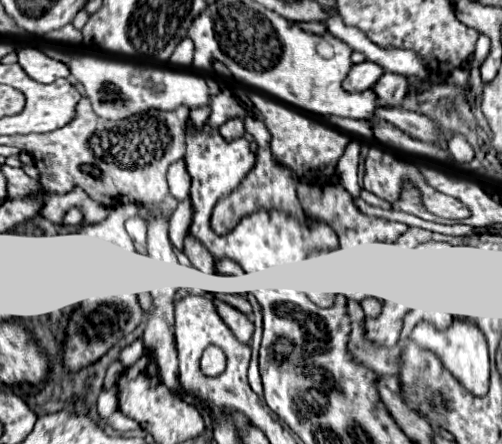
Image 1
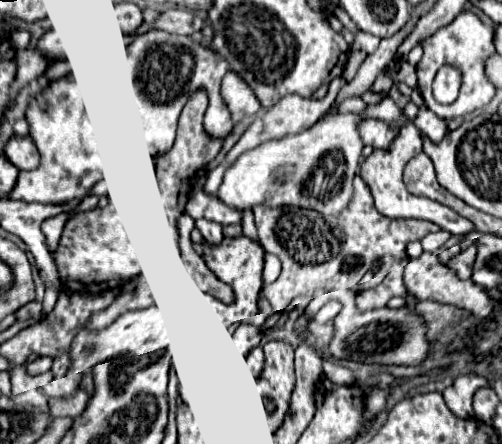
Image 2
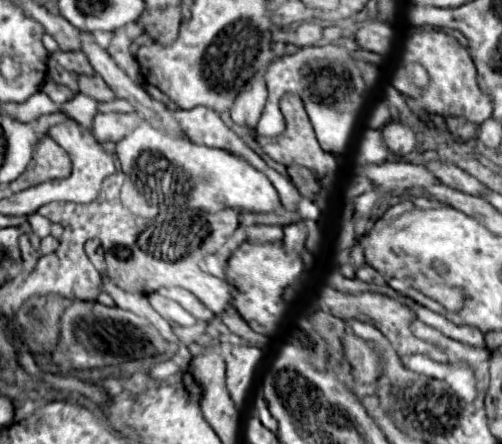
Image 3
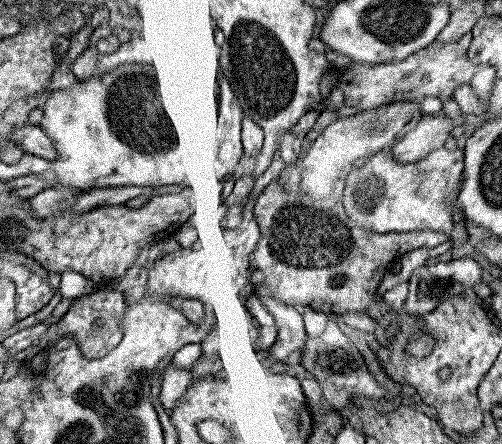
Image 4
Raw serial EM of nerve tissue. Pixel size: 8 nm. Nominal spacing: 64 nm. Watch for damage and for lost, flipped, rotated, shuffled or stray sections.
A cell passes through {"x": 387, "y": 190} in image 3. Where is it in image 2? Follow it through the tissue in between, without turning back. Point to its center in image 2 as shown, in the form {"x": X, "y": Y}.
{"x": 23, "y": 218}

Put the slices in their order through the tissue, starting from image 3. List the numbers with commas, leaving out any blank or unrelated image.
3, 2, 1, 4

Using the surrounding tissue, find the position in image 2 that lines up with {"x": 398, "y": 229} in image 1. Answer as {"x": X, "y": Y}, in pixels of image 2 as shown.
{"x": 7, "y": 348}

